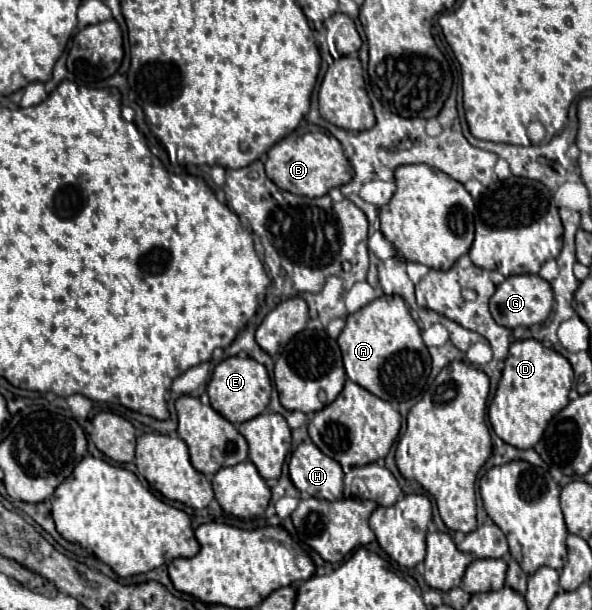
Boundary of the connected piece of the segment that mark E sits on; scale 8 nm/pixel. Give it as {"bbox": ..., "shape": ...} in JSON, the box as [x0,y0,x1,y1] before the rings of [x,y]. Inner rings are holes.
{"bbox":[207,356,271,424],"shape":[[[229,356],[223,362],[219,362],[213,370],[213,376],[207,384],[207,394],[211,400],[211,406],[225,416],[233,424],[241,424],[245,420],[251,420],[253,416],[267,410],[269,398],[271,398],[271,378],[263,364],[255,362],[249,356]]]}

